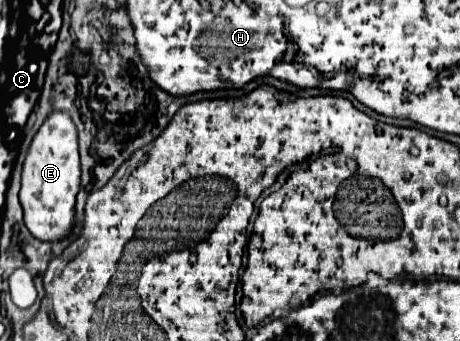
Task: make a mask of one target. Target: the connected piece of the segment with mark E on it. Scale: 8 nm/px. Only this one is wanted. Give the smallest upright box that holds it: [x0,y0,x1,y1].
[20,111,80,241]

